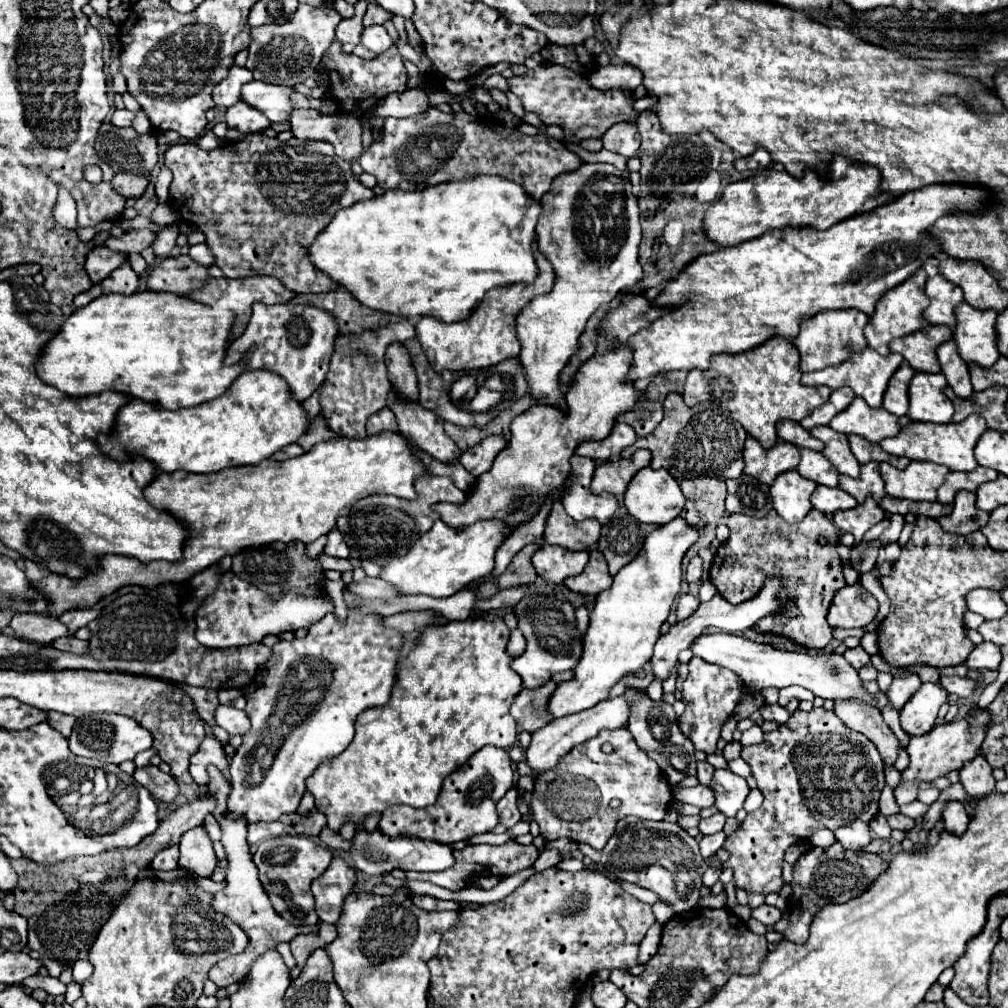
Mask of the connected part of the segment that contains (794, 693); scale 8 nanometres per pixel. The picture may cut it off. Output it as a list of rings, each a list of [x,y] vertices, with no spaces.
[[[789,686],[780,689],[778,705],[780,705],[780,707],[786,707],[792,699],[813,701],[814,698],[815,696],[811,691],[806,691],[806,689],[802,689],[800,686]]]

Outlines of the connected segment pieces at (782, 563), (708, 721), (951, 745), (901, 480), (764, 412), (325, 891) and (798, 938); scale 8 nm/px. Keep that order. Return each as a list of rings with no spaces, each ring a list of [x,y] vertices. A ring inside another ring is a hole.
[[[812,509],[798,525],[788,525],[774,513],[764,519],[730,515],[726,525],[730,527],[730,537],[718,547],[710,567],[710,581],[716,585],[718,593],[730,603],[742,603],[760,591],[766,575],[780,573],[798,581],[798,597],[790,597],[794,599],[790,601],[790,613],[784,607],[776,617],[760,621],[758,629],[786,635],[804,647],[824,649],[832,639],[832,627],[826,623],[830,599],[834,591],[846,585],[842,561],[834,549],[840,537],[834,523],[830,523],[824,513]],[[820,537],[828,539],[828,545],[820,545]]]
[[[692,657],[688,663],[688,693],[682,693],[682,701],[686,705],[686,711],[678,717],[678,727],[690,741],[694,743],[694,749],[704,751],[706,755],[716,753],[716,743],[720,739],[720,729],[726,723],[728,717],[732,717],[736,705],[740,703],[744,695],[744,683],[742,679],[720,665],[706,663],[700,657]]]
[[[980,711],[976,715],[974,725],[968,725],[964,719],[960,721],[952,721],[952,723],[944,723],[944,725],[936,725],[932,731],[928,731],[926,735],[918,735],[918,737],[910,737],[910,745],[906,747],[908,755],[910,755],[910,765],[902,771],[900,775],[900,783],[894,789],[894,797],[898,805],[904,803],[912,803],[918,797],[918,785],[920,783],[930,783],[936,777],[942,777],[954,769],[960,769],[966,761],[974,759],[978,755],[978,749],[982,745],[984,739],[984,727],[986,727],[988,715],[986,711]]]
[[[912,461],[906,469],[896,469],[890,463],[880,463],[880,473],[886,483],[888,497],[936,501],[936,491],[944,483],[948,469],[936,463]]]
[[[770,339],[770,343],[762,343],[748,355],[716,355],[708,371],[692,369],[686,377],[684,385],[684,403],[688,407],[714,401],[726,405],[732,413],[734,421],[738,421],[748,435],[752,435],[764,449],[772,449],[778,441],[776,423],[780,419],[804,419],[816,407],[822,407],[832,389],[824,387],[824,397],[820,389],[806,387],[800,383],[798,371],[798,349],[786,339]]]
[[[334,857],[330,867],[312,883],[316,913],[324,923],[336,923],[346,895],[356,883],[354,869],[340,857]]]
[[[834,843],[830,847],[812,847],[806,853],[802,853],[794,865],[790,925],[784,931],[784,939],[792,943],[806,943],[812,919],[822,907],[830,903],[846,903],[850,899],[860,897],[886,869],[888,861],[884,861],[880,855],[862,853],[862,851],[844,851],[840,843]]]

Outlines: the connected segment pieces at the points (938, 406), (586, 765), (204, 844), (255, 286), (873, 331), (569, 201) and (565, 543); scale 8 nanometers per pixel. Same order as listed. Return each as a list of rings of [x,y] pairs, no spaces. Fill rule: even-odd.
[[[916,373],[908,389],[908,397],[910,397],[908,417],[912,421],[950,423],[954,415],[954,407],[950,399],[944,397],[944,387],[946,387],[946,377],[942,373],[934,373],[934,375]]]
[[[602,729],[598,737],[574,747],[566,753],[552,771],[538,775],[532,791],[532,817],[540,825],[540,835],[546,841],[568,837],[576,843],[588,843],[602,849],[614,833],[616,821],[626,815],[640,819],[664,819],[672,803],[672,789],[666,783],[660,767],[634,743],[626,729]],[[602,743],[614,747],[612,753],[602,753]]]
[[[204,827],[186,831],[178,847],[180,847],[180,869],[192,873],[196,879],[210,877],[214,873],[218,859],[214,855],[212,841]]]
[[[222,277],[222,279],[208,279],[206,287],[202,287],[202,291],[194,291],[194,295],[190,295],[190,297],[198,299],[202,303],[224,307],[224,309],[228,309],[236,315],[236,321],[234,321],[234,327],[232,327],[232,337],[230,337],[230,341],[232,341],[236,335],[242,335],[242,331],[246,329],[248,319],[250,319],[250,309],[252,309],[254,303],[264,303],[264,305],[288,303],[294,297],[294,293],[286,291],[286,287],[282,287],[278,283],[278,279],[270,279],[270,277],[246,277],[246,279]]]
[[[918,271],[918,275],[914,275],[914,279],[908,279],[906,283],[902,283],[902,287],[894,287],[894,291],[886,291],[886,295],[882,295],[882,299],[878,301],[878,307],[874,311],[874,319],[868,321],[866,325],[866,339],[868,339],[868,347],[872,347],[874,351],[878,351],[880,355],[890,355],[890,341],[910,335],[914,331],[924,329],[926,321],[924,321],[924,309],[928,307],[930,299],[924,293],[924,285],[926,285],[926,271]]]
[[[580,163],[576,171],[560,173],[552,181],[552,189],[542,197],[546,213],[538,221],[538,249],[552,263],[556,273],[556,283],[552,293],[534,297],[528,307],[516,319],[518,339],[522,343],[520,363],[524,365],[526,379],[530,385],[530,395],[542,403],[564,407],[562,391],[558,387],[558,373],[568,363],[568,359],[578,351],[578,337],[584,331],[588,317],[602,305],[616,297],[616,293],[632,287],[642,277],[642,267],[638,263],[638,247],[642,239],[638,201],[632,195],[630,179],[622,179],[622,173],[608,163]]]
[[[554,503],[544,531],[544,541],[560,545],[570,551],[588,551],[600,537],[600,523],[596,519],[574,521],[566,515],[562,503]]]

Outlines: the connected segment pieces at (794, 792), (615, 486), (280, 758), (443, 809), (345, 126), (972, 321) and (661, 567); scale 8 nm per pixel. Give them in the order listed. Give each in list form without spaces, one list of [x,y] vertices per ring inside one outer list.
[[[814,707],[812,711],[796,711],[788,719],[786,725],[778,727],[772,733],[764,733],[764,741],[760,745],[744,747],[742,759],[752,767],[752,775],[758,783],[758,789],[764,795],[764,803],[748,813],[748,817],[740,823],[736,833],[732,833],[724,841],[724,849],[730,853],[728,861],[720,861],[716,855],[704,859],[710,867],[720,865],[722,869],[734,871],[736,889],[744,889],[746,893],[772,893],[782,887],[782,857],[784,851],[796,841],[808,839],[816,829],[834,829],[856,819],[872,821],[878,813],[878,799],[884,787],[884,761],[870,739],[862,733],[850,731],[834,711],[826,711],[824,707]]]
[[[638,449],[632,459],[618,459],[618,461],[606,463],[606,467],[596,467],[594,479],[592,479],[592,493],[598,495],[602,491],[608,491],[618,497],[624,495],[632,477],[648,463],[650,463],[650,451]]]
[[[344,589],[344,601],[346,601],[346,607],[348,607],[348,617],[346,621],[338,621],[338,617],[334,613],[330,615],[324,615],[318,623],[314,623],[310,629],[308,629],[308,635],[304,639],[294,639],[294,641],[278,641],[274,647],[272,647],[272,657],[266,661],[266,681],[248,697],[248,705],[246,705],[246,715],[250,717],[252,721],[252,729],[246,733],[246,737],[242,737],[242,745],[238,747],[236,755],[232,757],[232,763],[230,763],[230,785],[232,785],[232,791],[228,795],[228,817],[230,819],[238,819],[238,817],[244,817],[248,823],[256,823],[256,821],[276,821],[280,815],[284,813],[294,813],[296,807],[300,805],[300,799],[306,791],[306,779],[312,775],[312,771],[324,761],[324,759],[330,759],[330,757],[336,757],[340,755],[354,739],[354,721],[358,717],[360,711],[364,711],[366,707],[376,707],[376,705],[386,705],[388,699],[390,699],[390,693],[392,693],[392,687],[398,679],[398,659],[400,659],[400,651],[404,647],[404,635],[396,629],[390,629],[382,623],[382,617],[380,615],[370,615],[370,613],[364,613],[362,611],[362,599],[356,595],[356,593],[350,593],[348,589]]]
[[[482,747],[470,757],[470,761],[466,761],[442,783],[440,795],[434,805],[424,809],[406,805],[388,807],[380,817],[380,831],[384,835],[410,835],[448,845],[466,841],[478,833],[492,831],[498,825],[496,803],[506,795],[510,787],[514,787],[514,771],[508,753],[498,747]]]
[[[298,109],[290,117],[290,129],[298,139],[332,143],[336,155],[346,161],[362,153],[362,127],[354,115],[324,115],[316,109]]]
[[[962,303],[956,311],[958,327],[954,327],[954,341],[958,353],[966,363],[978,363],[980,367],[992,367],[998,357],[998,333],[996,333],[996,311],[980,311]]]
[[[682,517],[662,525],[660,531],[648,535],[642,555],[618,571],[612,587],[594,599],[590,625],[582,639],[584,653],[574,667],[574,677],[558,683],[548,701],[548,713],[552,717],[566,717],[594,707],[610,695],[610,689],[624,673],[638,671],[648,663],[652,647],[661,635],[660,627],[668,619],[672,603],[680,593],[682,557],[696,539],[698,533],[690,529]]]

